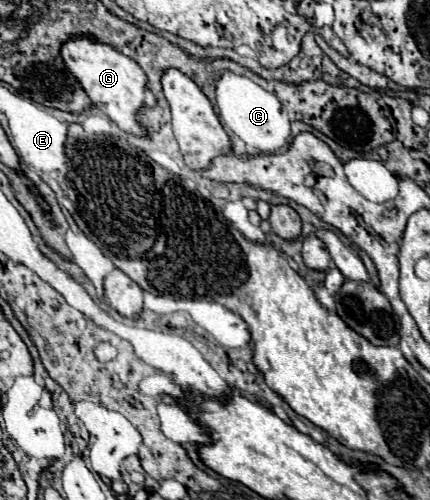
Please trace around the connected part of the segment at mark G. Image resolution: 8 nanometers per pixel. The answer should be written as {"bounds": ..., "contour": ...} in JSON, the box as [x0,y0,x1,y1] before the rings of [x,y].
{"bounds":[60,35,146,135],"contour":[[[72,35],[72,39],[60,45],[60,57],[66,69],[78,79],[90,101],[100,111],[104,111],[122,131],[142,135],[142,127],[136,123],[136,111],[142,105],[146,105],[144,101],[146,75],[134,59],[116,51],[112,45],[90,39],[88,35]]]}

